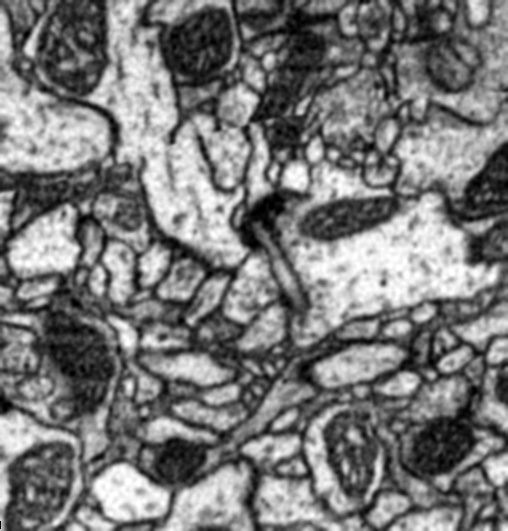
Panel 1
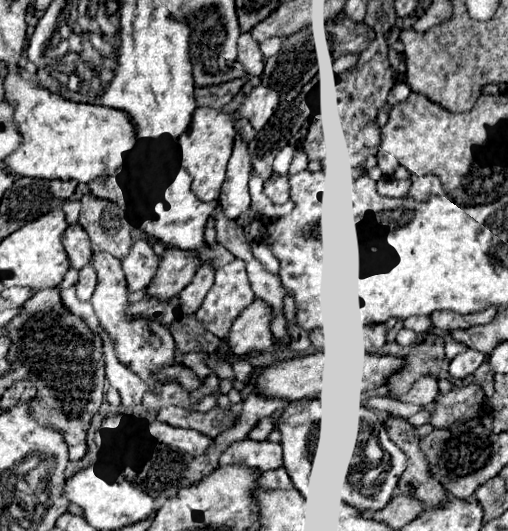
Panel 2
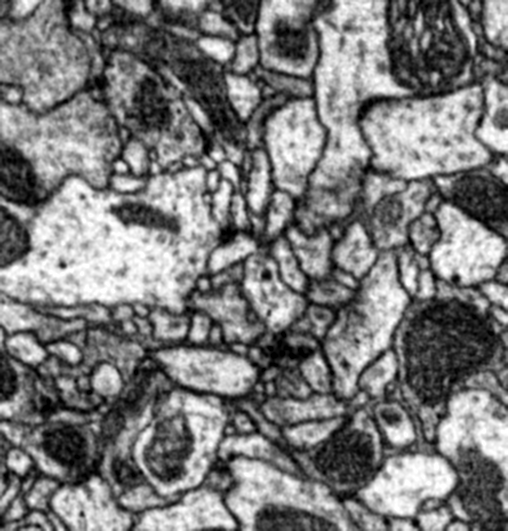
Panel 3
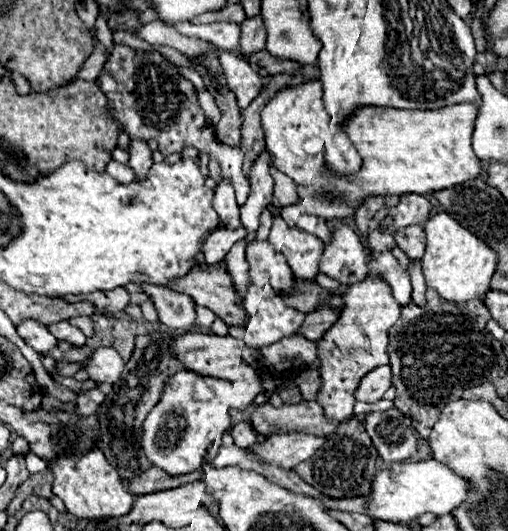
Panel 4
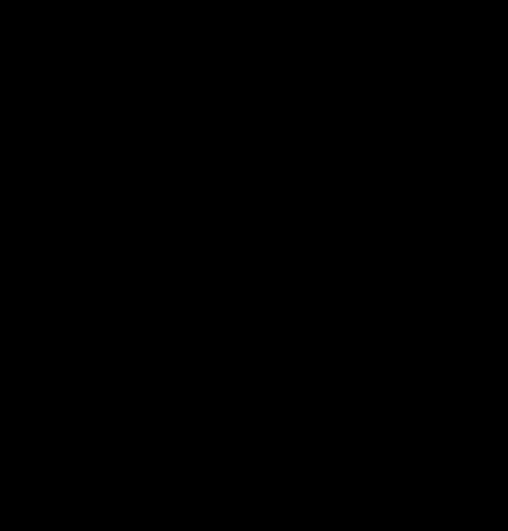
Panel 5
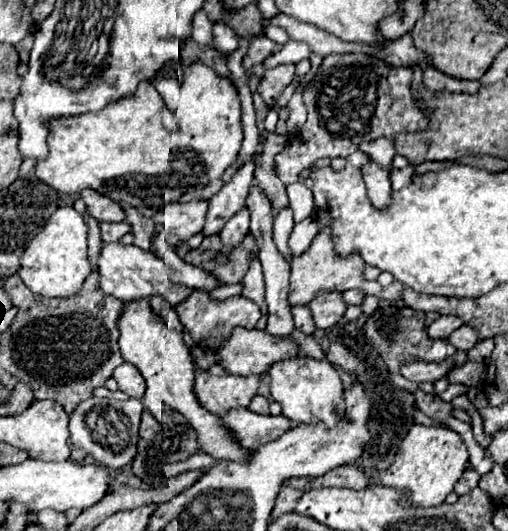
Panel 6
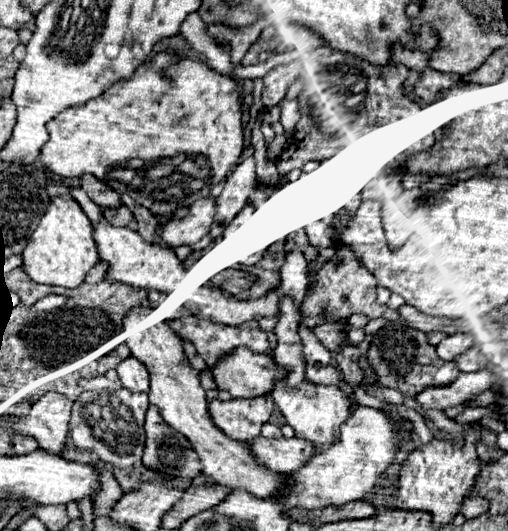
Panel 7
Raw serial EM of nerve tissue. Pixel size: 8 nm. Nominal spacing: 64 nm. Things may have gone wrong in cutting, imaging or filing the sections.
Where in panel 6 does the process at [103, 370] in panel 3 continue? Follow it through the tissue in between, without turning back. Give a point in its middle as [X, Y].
[418, 372]

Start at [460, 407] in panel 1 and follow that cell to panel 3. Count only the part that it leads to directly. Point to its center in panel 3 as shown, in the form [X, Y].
[72, 400]

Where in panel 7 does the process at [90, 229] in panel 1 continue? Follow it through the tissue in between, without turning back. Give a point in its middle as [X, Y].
[121, 216]

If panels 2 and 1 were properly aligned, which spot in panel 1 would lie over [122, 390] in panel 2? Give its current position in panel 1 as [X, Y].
[140, 382]

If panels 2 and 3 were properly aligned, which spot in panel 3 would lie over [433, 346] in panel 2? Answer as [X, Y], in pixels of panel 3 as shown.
[97, 339]

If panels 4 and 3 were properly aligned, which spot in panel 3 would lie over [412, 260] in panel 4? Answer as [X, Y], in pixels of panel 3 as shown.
[416, 247]

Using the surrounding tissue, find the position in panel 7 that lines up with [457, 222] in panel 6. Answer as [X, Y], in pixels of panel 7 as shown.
[460, 238]

